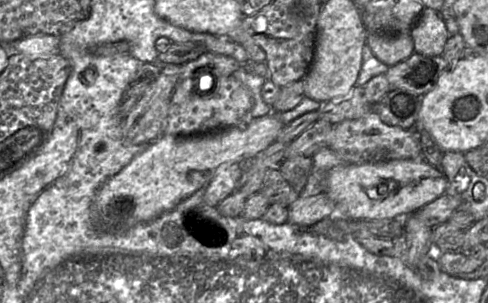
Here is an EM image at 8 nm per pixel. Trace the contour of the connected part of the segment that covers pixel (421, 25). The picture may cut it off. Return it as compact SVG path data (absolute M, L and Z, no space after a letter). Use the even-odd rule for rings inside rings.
M425 7L410 30L414 53L440 56L450 36L440 12Z

